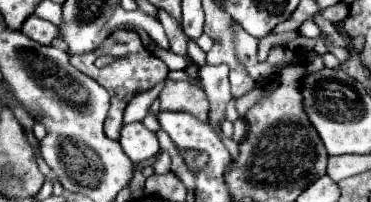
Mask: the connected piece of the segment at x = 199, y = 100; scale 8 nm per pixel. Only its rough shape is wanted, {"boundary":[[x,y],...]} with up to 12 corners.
{"boundary":[[166,80],[162,110],[184,110],[208,122],[208,100],[190,80]]}

